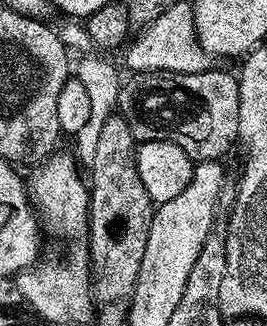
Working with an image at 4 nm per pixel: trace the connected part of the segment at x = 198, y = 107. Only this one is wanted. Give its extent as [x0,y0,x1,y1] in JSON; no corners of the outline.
[116,72,241,162]

